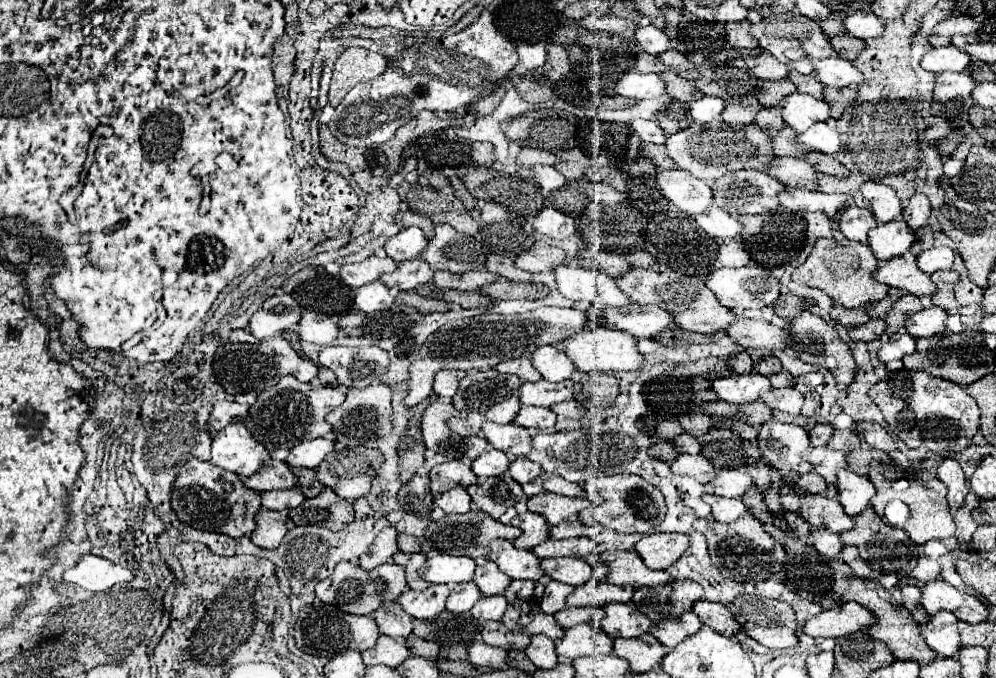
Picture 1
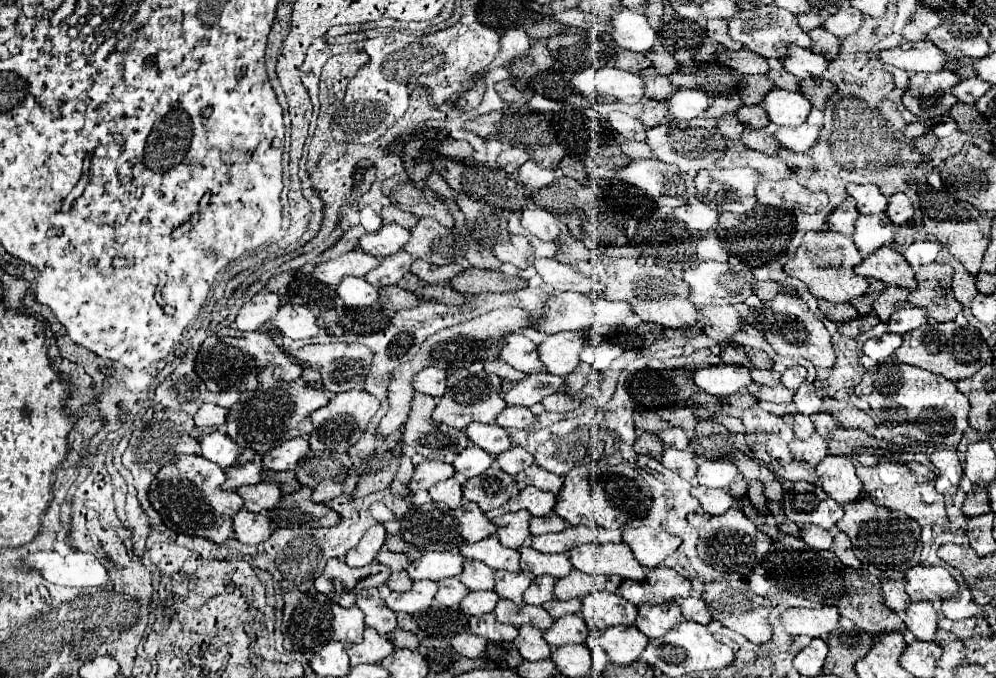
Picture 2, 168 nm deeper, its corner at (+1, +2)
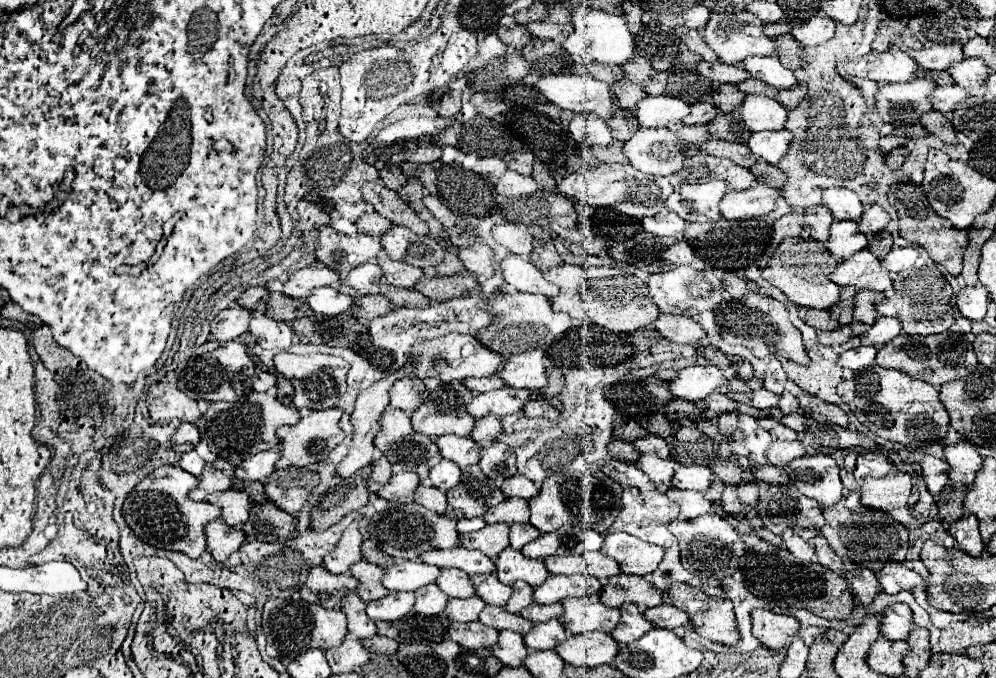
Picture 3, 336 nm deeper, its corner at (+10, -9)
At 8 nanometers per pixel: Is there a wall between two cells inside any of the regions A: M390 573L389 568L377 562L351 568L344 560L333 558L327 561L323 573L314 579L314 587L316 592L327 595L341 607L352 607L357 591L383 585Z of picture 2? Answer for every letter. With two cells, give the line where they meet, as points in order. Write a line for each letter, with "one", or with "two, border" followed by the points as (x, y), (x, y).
A: one

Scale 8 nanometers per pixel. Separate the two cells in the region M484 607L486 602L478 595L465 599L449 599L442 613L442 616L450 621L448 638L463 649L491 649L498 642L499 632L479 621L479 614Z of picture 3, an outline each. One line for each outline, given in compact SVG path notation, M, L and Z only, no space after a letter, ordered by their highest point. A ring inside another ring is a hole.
M478 595L465 599L452 598L449 599L442 616L453 623L479 621L479 614L481 614L484 607L486 607L486 602Z
M480 621L450 622L448 635L449 639L457 642L463 649L478 650L478 648L491 649L498 642L499 632Z

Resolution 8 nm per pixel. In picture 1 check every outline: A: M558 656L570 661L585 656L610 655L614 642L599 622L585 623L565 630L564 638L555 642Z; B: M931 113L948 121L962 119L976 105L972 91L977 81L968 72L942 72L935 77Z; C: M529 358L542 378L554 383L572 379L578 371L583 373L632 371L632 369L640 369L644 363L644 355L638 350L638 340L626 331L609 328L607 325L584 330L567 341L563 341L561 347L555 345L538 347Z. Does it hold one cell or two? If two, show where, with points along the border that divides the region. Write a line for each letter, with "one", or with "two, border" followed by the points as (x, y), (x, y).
A: one
B: one
C: two, border (561, 346), (563, 352), (575, 364), (578, 370)

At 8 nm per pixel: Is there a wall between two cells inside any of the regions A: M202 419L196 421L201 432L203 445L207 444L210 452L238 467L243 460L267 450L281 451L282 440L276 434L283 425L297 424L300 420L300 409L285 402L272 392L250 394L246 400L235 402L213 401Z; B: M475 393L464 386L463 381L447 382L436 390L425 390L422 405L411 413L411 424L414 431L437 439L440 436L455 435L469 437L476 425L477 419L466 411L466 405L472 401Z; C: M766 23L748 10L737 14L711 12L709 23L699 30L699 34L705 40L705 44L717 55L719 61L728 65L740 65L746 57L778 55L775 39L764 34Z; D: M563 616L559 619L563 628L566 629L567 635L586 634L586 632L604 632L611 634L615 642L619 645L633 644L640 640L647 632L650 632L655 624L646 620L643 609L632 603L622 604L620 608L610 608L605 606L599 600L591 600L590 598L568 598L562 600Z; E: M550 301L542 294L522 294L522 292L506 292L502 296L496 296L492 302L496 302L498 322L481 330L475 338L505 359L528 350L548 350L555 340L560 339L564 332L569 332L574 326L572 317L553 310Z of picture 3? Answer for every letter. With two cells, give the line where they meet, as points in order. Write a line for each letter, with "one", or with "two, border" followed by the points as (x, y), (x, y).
A: one
B: one
C: one
D: two, border (619, 608), (619, 621), (611, 630), (611, 633)
E: one

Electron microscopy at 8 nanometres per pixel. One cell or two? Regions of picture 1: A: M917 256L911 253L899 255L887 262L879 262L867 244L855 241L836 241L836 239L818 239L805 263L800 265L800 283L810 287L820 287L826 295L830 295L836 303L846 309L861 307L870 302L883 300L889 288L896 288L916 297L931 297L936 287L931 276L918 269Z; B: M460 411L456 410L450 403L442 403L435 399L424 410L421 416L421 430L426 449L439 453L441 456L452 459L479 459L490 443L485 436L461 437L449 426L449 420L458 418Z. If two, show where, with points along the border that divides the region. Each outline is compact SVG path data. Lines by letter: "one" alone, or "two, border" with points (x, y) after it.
A: two, border (879, 262), (873, 276), (889, 287)
B: one

